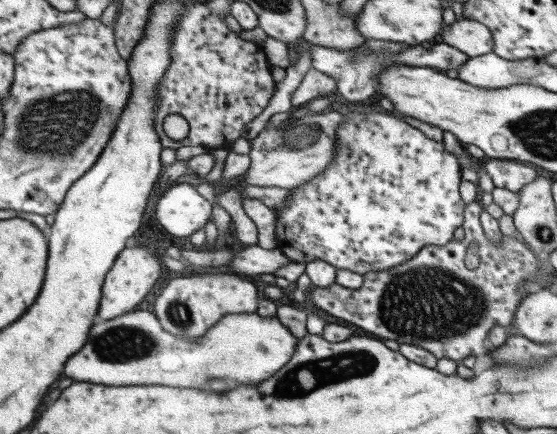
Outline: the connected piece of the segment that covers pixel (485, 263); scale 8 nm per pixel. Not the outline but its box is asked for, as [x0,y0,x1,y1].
[306,202,541,362]

